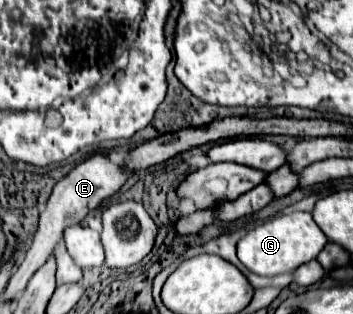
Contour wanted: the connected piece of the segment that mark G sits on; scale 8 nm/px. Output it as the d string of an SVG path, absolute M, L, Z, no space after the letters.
M294 211L294 213L275 215L264 221L262 225L248 231L238 241L238 259L240 263L256 273L256 275L280 275L294 271L298 265L316 259L322 247L328 243L326 235L314 223L310 213Z

